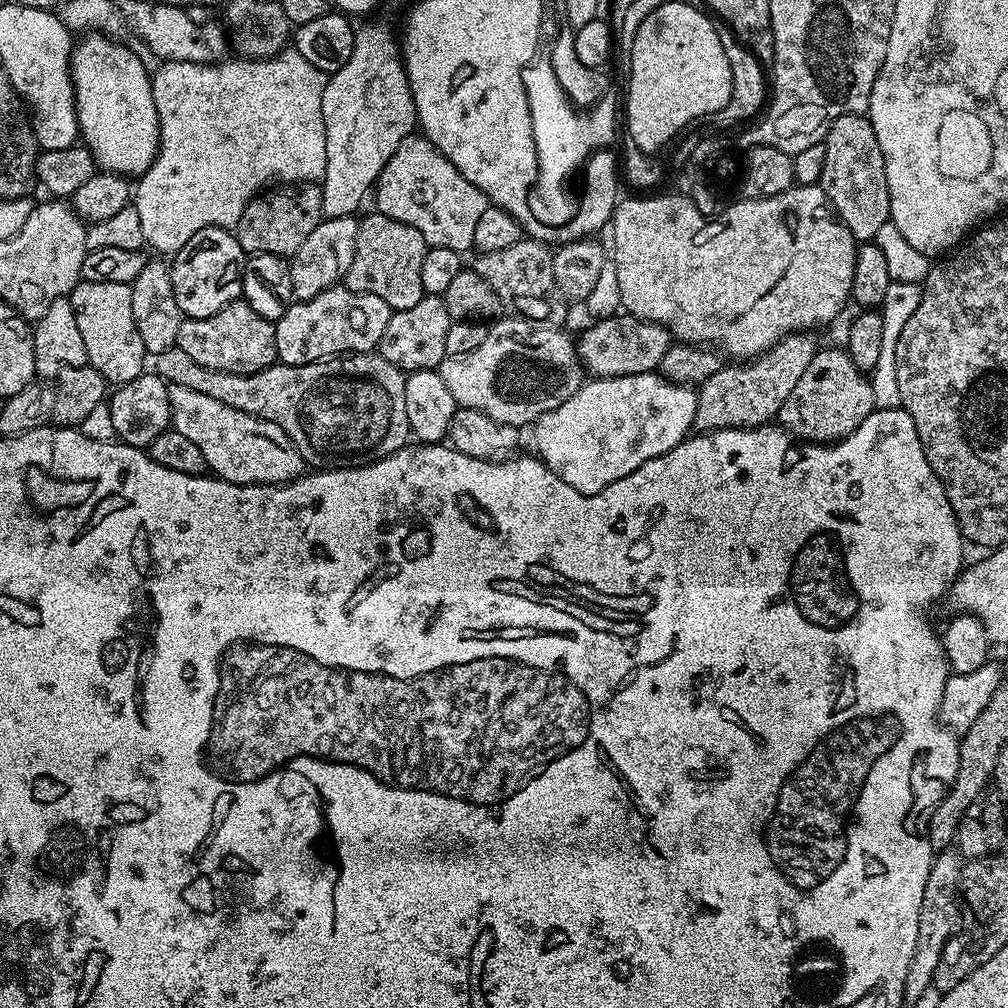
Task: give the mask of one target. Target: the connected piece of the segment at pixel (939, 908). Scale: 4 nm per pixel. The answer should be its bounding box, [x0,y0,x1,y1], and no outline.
[905,847,962,1006]

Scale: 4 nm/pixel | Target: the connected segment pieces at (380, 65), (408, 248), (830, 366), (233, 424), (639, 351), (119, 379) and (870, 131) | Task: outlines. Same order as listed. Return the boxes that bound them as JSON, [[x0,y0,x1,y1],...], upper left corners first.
[[322,24,417,217],[343,211,430,312],[778,347,876,446],[168,384,305,485],[575,314,674,378],[70,280,146,386],[820,114,890,242]]

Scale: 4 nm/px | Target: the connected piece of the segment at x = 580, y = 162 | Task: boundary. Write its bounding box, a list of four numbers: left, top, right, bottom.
[524,63,616,222]

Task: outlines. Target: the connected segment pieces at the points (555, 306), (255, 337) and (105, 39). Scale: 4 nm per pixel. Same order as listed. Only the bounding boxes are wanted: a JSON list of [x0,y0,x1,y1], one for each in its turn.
[[474,238,569,326],[176,299,277,374],[72,34,160,178]]

